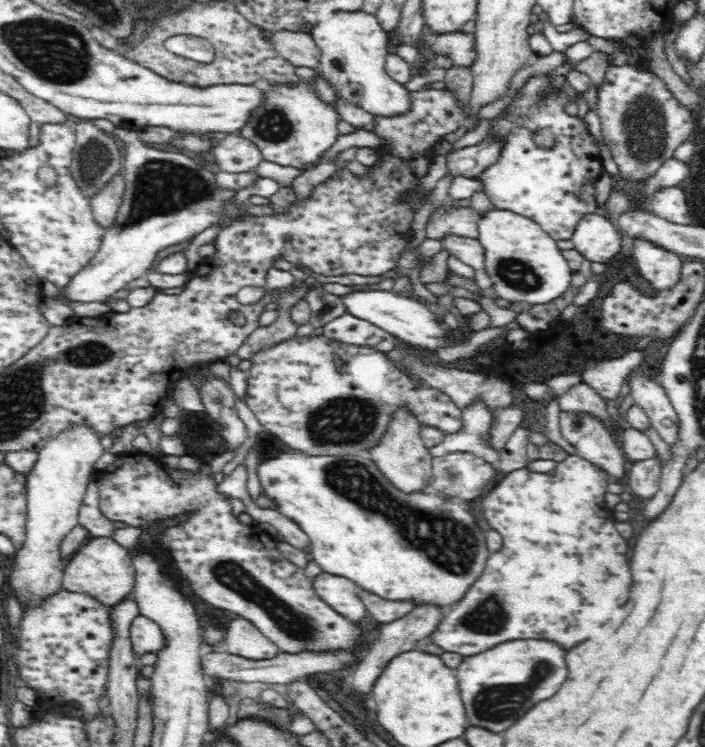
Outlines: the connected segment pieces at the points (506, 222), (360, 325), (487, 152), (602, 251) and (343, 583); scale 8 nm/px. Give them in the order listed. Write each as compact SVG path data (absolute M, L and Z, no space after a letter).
M492 207L478 222L478 240L486 249L486 271L494 280L498 297L547 306L571 285L571 270L556 241L534 220Z
M350 312L328 322L322 336L335 342L372 346L385 353L392 350L399 339Z
M489 136L474 146L465 147L450 155L449 172L478 179L484 168L489 167L498 157L501 149L499 140L492 140Z
M584 213L575 226L575 249L590 262L606 264L622 252L624 234L606 216Z
M322 573L312 579L316 595L330 605L338 614L348 620L362 620L366 617L366 607L358 596L360 588L342 576Z

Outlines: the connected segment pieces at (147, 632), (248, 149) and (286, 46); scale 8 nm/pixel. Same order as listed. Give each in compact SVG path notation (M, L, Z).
M139 615L131 622L130 636L133 651L140 658L144 654L155 654L165 645L166 638L163 638L162 630L147 616Z
M238 132L224 137L224 140L218 141L218 144L210 150L220 170L227 173L254 171L254 168L264 161L257 145L253 141L246 140Z
M282 30L270 33L270 42L274 49L295 68L319 67L319 47L310 33Z

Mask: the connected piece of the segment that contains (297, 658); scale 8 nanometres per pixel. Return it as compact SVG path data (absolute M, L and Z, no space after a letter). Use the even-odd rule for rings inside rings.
M214 650L213 653L201 655L202 673L207 680L212 678L240 680L240 682L265 682L268 684L292 684L305 680L309 675L318 673L330 673L340 671L344 666L352 662L349 650L338 650L338 652L314 653L300 651L296 654L279 652L275 658L266 660L250 660L234 653L224 653Z

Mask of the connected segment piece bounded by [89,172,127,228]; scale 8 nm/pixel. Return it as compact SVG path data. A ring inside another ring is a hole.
M116 173L106 186L102 186L102 190L89 198L94 218L99 225L106 228L114 222L126 188L122 173Z

